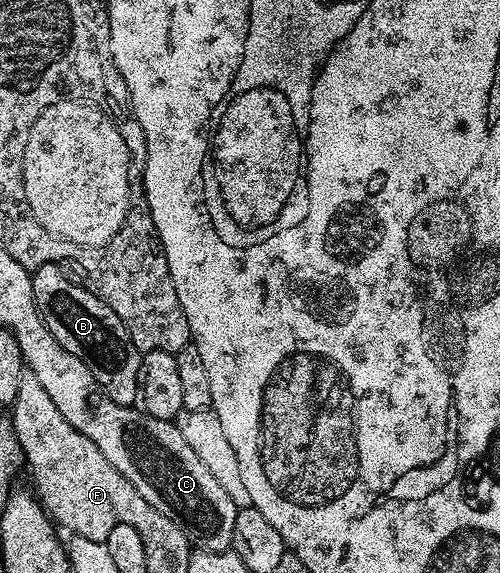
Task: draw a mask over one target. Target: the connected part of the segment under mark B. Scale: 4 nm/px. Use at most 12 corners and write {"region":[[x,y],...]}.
{"region":[[59,266],[33,270],[34,303],[64,351],[117,405],[140,397],[126,325]]}

